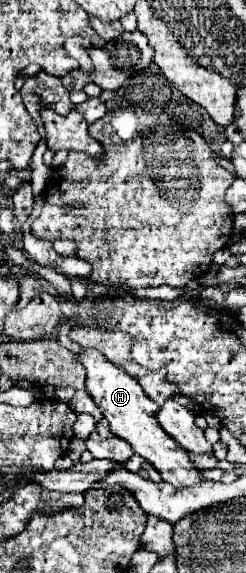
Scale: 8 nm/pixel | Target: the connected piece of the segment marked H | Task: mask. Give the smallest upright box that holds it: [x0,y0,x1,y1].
[78,348,204,488]

